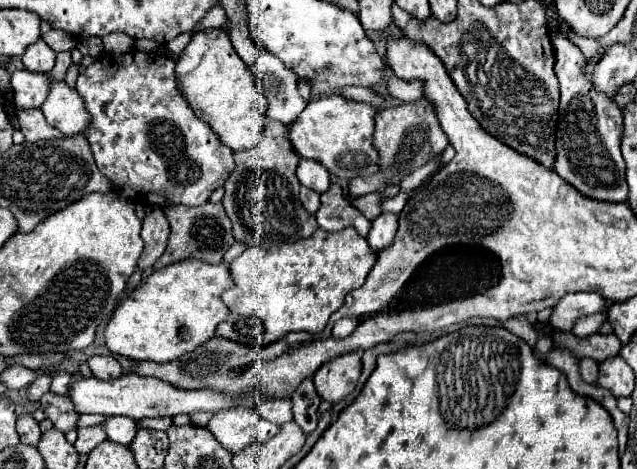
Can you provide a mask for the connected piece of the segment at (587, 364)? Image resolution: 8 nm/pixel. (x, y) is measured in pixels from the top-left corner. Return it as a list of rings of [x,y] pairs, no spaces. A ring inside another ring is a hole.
[[[583,358],[583,360],[581,360],[581,376],[583,376],[587,382],[595,384],[597,378],[599,378],[599,362],[595,362],[595,360],[591,360],[591,358]]]

